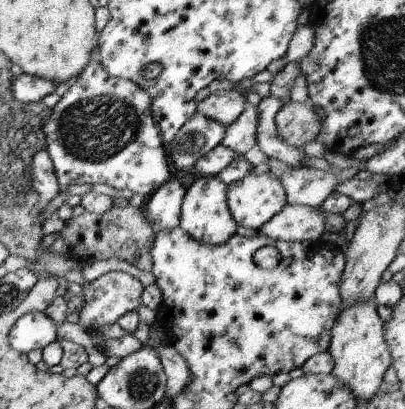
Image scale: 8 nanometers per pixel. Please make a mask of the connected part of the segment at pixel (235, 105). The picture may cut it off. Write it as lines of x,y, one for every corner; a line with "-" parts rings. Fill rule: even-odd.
217,90
196,103
196,111
224,127
233,123
243,111
244,99
234,90

